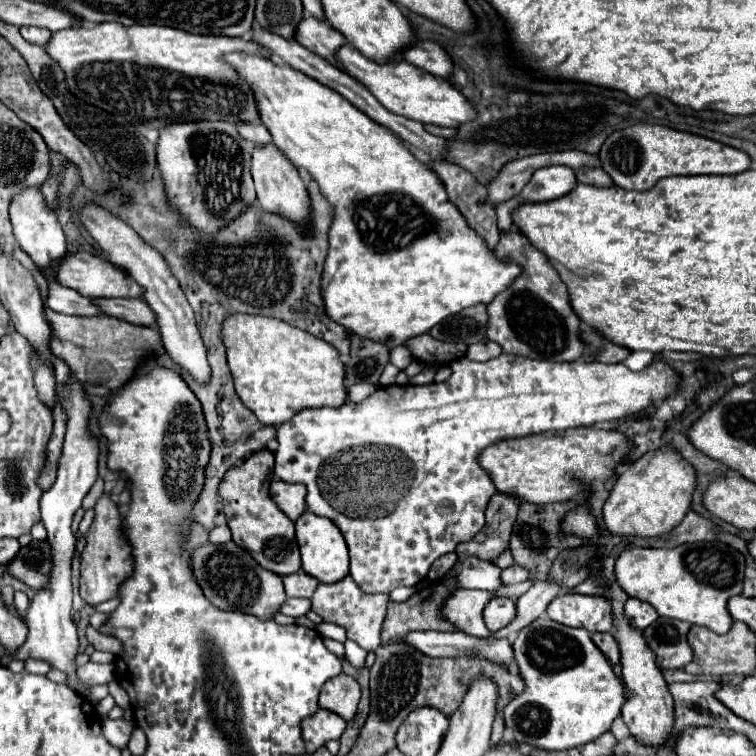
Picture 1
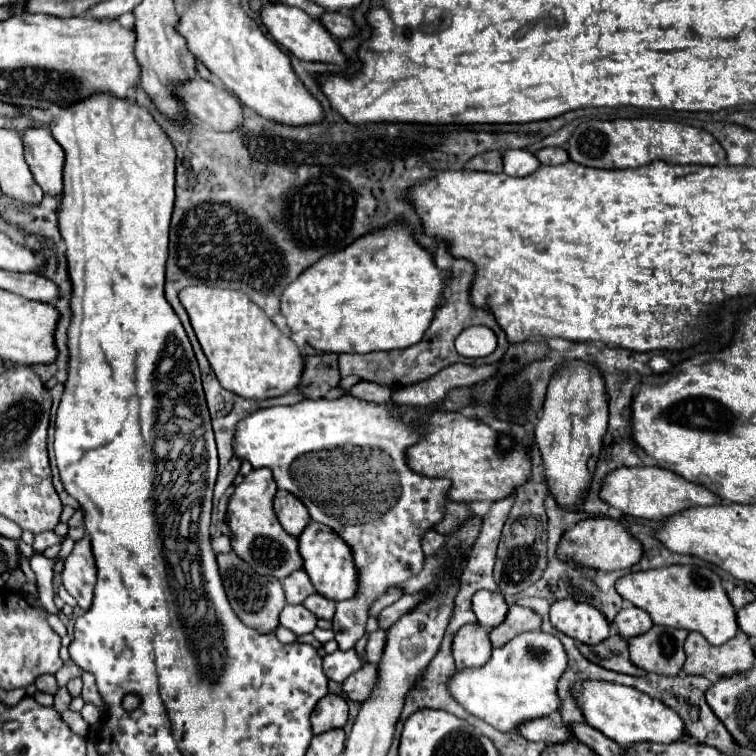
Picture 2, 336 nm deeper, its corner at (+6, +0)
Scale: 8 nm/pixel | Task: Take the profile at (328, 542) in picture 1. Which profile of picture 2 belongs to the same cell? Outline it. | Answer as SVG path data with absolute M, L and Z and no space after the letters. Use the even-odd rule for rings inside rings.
M309 522L307 528L299 536L299 554L305 562L305 572L309 574L315 590L335 602L347 600L357 590L357 570L353 566L353 556L343 538L329 526Z

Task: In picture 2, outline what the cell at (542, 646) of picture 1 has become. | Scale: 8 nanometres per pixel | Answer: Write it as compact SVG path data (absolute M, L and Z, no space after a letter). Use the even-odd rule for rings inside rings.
M543 630L523 632L505 646L495 648L483 668L457 670L451 680L453 698L473 716L497 730L517 732L525 720L547 718L561 710L557 682L567 668L567 652L561 640Z

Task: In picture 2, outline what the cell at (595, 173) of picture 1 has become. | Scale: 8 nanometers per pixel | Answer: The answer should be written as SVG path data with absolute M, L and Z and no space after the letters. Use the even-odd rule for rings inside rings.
M557 146L557 148L543 148L535 154L539 158L541 164L545 166L559 166L559 164L565 164L569 162L571 158L567 156L567 150L563 146Z

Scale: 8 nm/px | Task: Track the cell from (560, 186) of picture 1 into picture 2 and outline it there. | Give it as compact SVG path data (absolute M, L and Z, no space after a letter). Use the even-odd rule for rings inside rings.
M507 150L503 154L503 164L507 176L529 176L539 168L539 160L535 160L535 154L529 150Z

